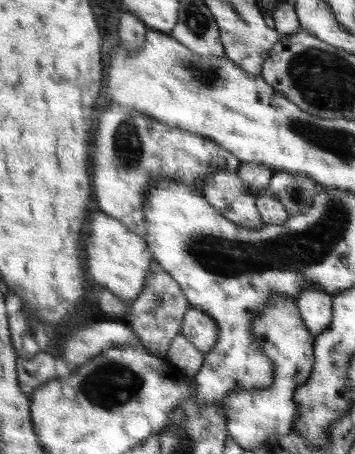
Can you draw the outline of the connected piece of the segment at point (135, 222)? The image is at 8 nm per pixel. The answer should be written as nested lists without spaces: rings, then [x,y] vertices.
[[[110,101],[99,106],[99,126],[95,128],[95,168],[94,188],[95,207],[97,210],[115,217],[140,237],[147,235],[146,196],[150,194],[151,187],[159,182],[159,179],[167,177],[171,181],[186,184],[195,191],[203,194],[206,186],[207,175],[219,171],[237,172],[241,161],[238,156],[227,151],[223,145],[209,137],[187,131],[179,127],[170,127],[137,111],[129,109],[124,104]]]

